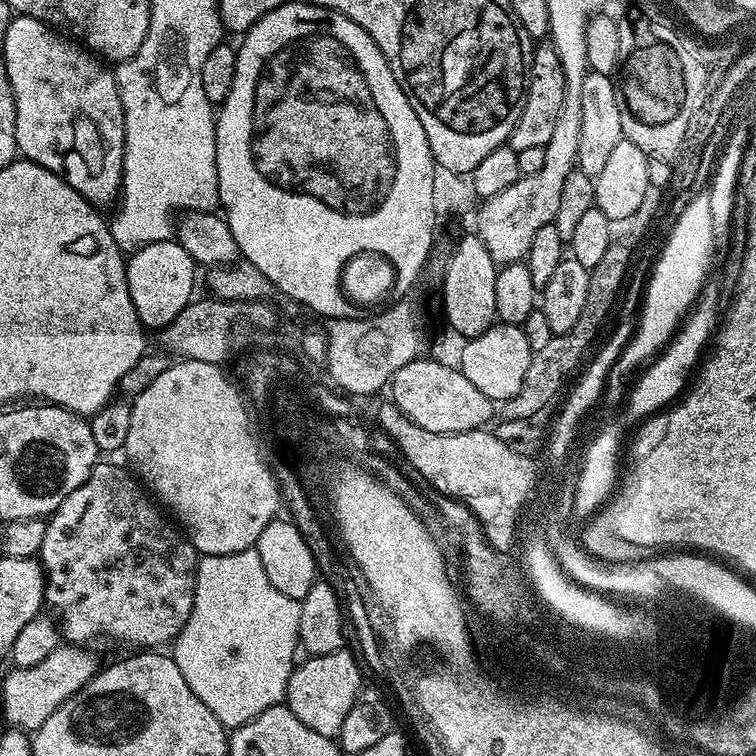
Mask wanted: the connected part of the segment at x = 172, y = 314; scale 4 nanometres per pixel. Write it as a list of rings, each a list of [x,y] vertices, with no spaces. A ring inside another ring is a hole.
[[[175,239],[144,244],[127,257],[126,263],[130,298],[134,298],[134,310],[138,310],[138,318],[145,329],[165,328],[178,318],[178,314],[182,314],[185,306],[192,303],[198,266]]]

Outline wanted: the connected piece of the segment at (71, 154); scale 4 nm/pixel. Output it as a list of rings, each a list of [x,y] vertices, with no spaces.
[[[15,15],[6,30],[2,67],[10,78],[16,107],[16,147],[19,155],[46,166],[90,203],[105,206],[120,196],[124,161],[124,111],[115,71],[101,57],[33,16]]]

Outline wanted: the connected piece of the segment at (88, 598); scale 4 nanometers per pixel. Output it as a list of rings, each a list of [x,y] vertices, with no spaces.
[[[97,463],[90,478],[86,478],[86,482],[82,482],[82,486],[78,486],[78,490],[74,490],[74,494],[70,494],[66,502],[62,502],[62,506],[58,506],[58,510],[46,520],[46,538],[42,538],[42,550],[38,557],[40,567],[44,569],[44,599],[47,607],[53,608],[51,611],[55,613],[62,625],[63,639],[72,646],[88,646],[91,645],[91,640],[100,640],[103,636],[109,636],[110,639],[117,640],[120,644],[129,644],[132,647],[129,649],[132,650],[156,650],[164,646],[160,644],[168,646],[175,641],[182,626],[186,626],[186,618],[190,618],[190,610],[194,606],[194,586],[198,563],[196,548],[189,542],[187,535],[157,507],[153,497],[138,483],[137,477],[127,467],[124,468],[119,468],[116,464]]]

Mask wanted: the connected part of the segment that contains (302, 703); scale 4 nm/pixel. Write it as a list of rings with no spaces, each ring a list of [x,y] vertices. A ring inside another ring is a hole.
[[[348,650],[321,656],[308,656],[304,661],[302,660],[293,667],[288,679],[287,706],[294,714],[294,718],[298,718],[302,726],[310,726],[314,734],[339,737],[342,721],[345,720],[350,706],[354,706],[362,691],[361,661],[356,656],[352,657]]]

